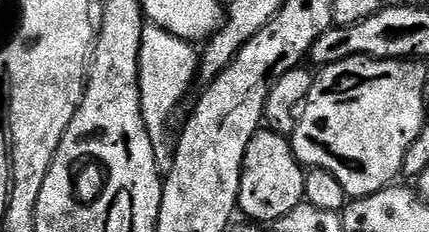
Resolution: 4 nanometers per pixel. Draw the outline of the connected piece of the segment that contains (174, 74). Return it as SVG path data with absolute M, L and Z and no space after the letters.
M151 24L144 27L144 39L140 45L140 103L142 104L142 120L150 132L150 144L154 144L156 166L161 175L166 176L172 167L174 153L174 130L168 127L168 121L176 114L176 109L184 102L184 97L192 90L192 85L198 82L200 73L200 54L193 43L182 40L170 32Z

